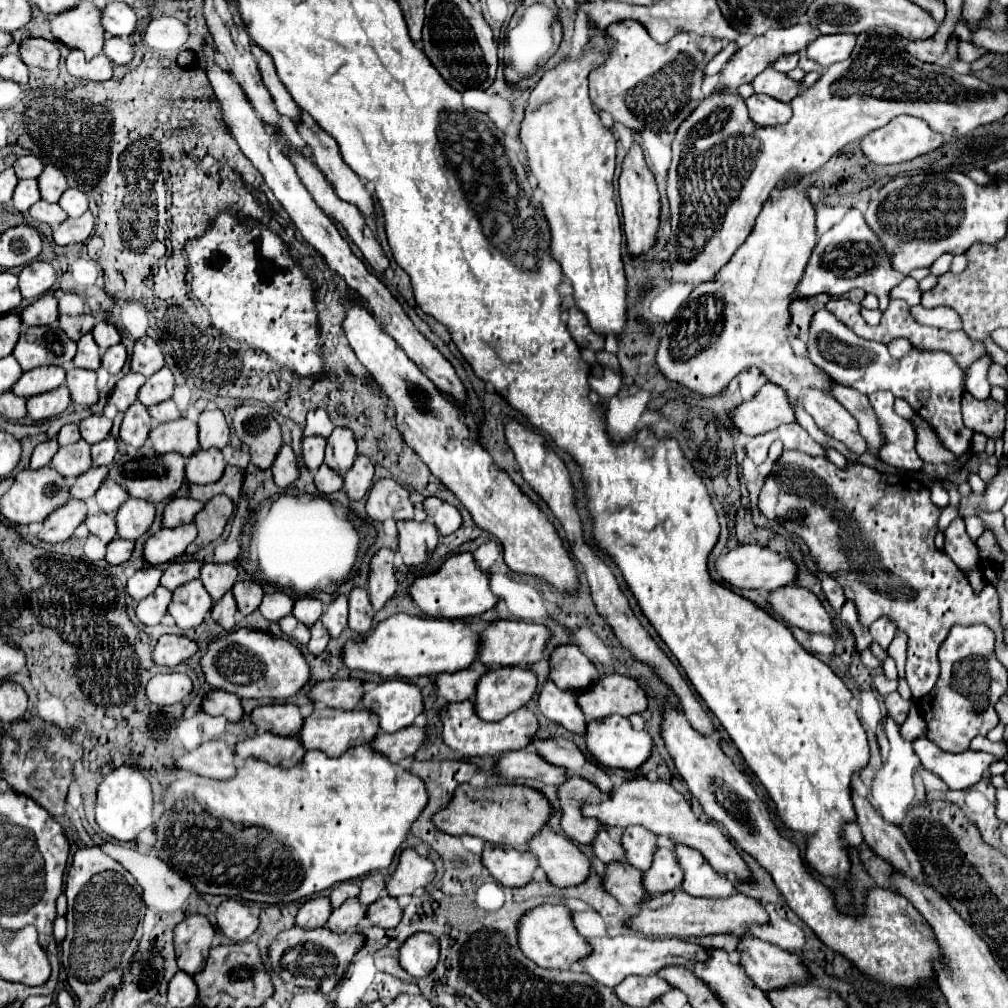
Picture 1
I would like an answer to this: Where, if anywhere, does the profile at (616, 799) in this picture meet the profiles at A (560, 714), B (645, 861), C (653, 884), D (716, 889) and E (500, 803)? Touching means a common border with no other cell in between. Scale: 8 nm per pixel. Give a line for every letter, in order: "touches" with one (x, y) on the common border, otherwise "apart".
A: apart
B: touches (640, 826)
C: touches (664, 835)
D: touches (706, 861)
E: apart

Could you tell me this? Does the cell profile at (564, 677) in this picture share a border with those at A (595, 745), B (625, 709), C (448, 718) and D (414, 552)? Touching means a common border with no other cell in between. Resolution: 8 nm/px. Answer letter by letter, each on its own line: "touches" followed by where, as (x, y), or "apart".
A: apart
B: touches (589, 685)
C: apart
D: apart

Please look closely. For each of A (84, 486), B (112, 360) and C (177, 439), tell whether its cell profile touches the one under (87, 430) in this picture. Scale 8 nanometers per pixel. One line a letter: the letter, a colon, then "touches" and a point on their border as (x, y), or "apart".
A: apart
B: apart
C: apart

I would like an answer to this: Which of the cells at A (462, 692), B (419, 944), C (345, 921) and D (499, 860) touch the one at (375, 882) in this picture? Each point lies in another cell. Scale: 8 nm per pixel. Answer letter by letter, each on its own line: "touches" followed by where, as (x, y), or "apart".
A: apart
B: apart
C: touches (359, 902)
D: apart

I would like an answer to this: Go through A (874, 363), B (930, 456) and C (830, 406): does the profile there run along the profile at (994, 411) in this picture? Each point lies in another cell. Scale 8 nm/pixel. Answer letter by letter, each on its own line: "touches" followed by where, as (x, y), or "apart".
A: touches (962, 416)
B: apart
C: apart

